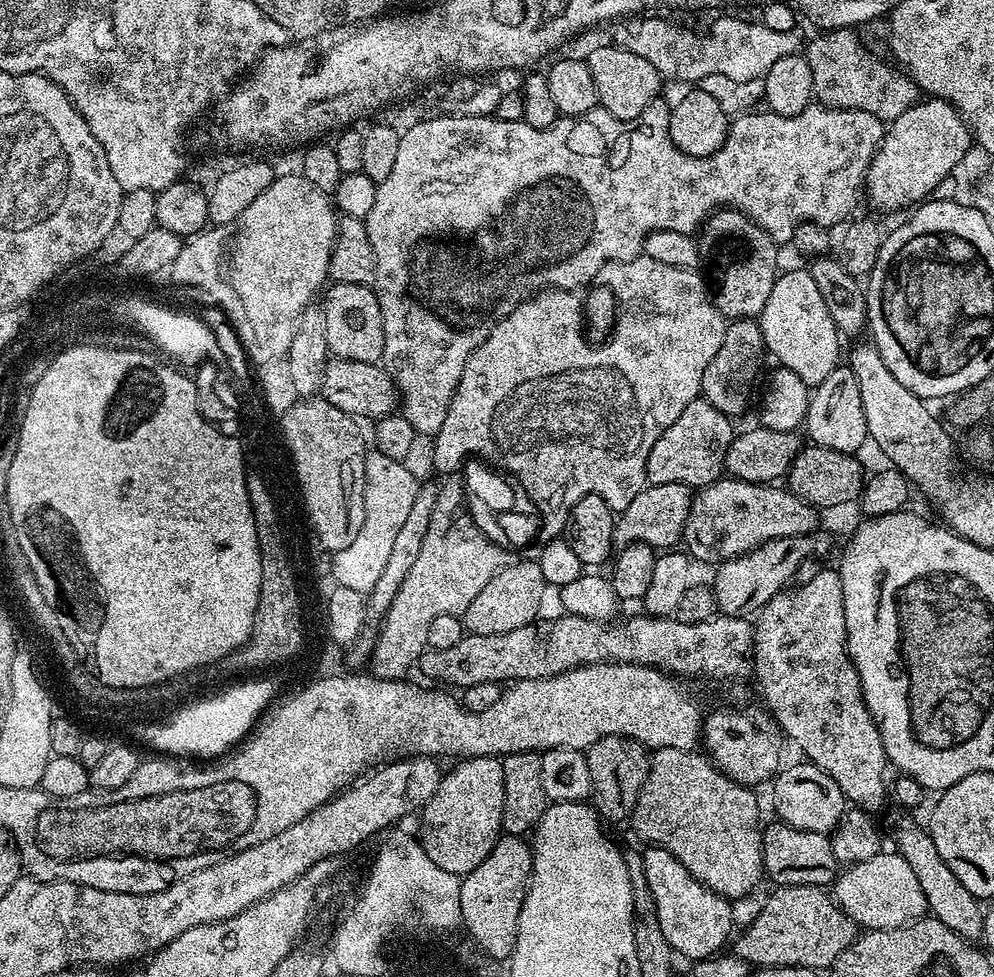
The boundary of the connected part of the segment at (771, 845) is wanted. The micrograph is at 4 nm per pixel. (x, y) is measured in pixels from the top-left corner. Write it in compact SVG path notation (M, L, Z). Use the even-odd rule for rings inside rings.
M775 822L763 829L762 832L762 858L764 859L764 875L770 881L773 880L773 885L783 886L789 888L790 886L814 886L815 888L824 888L825 886L831 885L835 881L838 873L841 871L842 865L838 862L838 858L834 858L834 846L832 845L831 839L823 832L811 832L810 830L798 830L794 826L785 824L783 822Z

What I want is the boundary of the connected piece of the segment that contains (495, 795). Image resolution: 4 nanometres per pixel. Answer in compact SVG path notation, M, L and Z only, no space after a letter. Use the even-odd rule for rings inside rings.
M470 756L453 764L456 765L449 772L447 769L443 773L434 798L422 809L418 839L434 866L463 878L482 863L502 835L502 763L495 756Z

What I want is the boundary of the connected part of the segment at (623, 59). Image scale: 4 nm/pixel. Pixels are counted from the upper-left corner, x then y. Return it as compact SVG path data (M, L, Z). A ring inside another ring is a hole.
M600 44L592 48L586 55L586 63L590 66L590 74L594 74L594 90L599 107L604 108L614 118L619 120L633 120L650 106L650 102L661 95L660 84L662 77L660 71L646 58L634 54L629 48L612 44Z

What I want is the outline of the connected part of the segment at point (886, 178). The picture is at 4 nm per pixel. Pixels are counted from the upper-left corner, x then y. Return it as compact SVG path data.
M935 98L921 99L906 114L887 125L882 142L868 167L866 196L880 208L892 212L895 208L919 205L931 197L942 178L953 175L964 160L968 147L973 147L972 134L953 104Z

